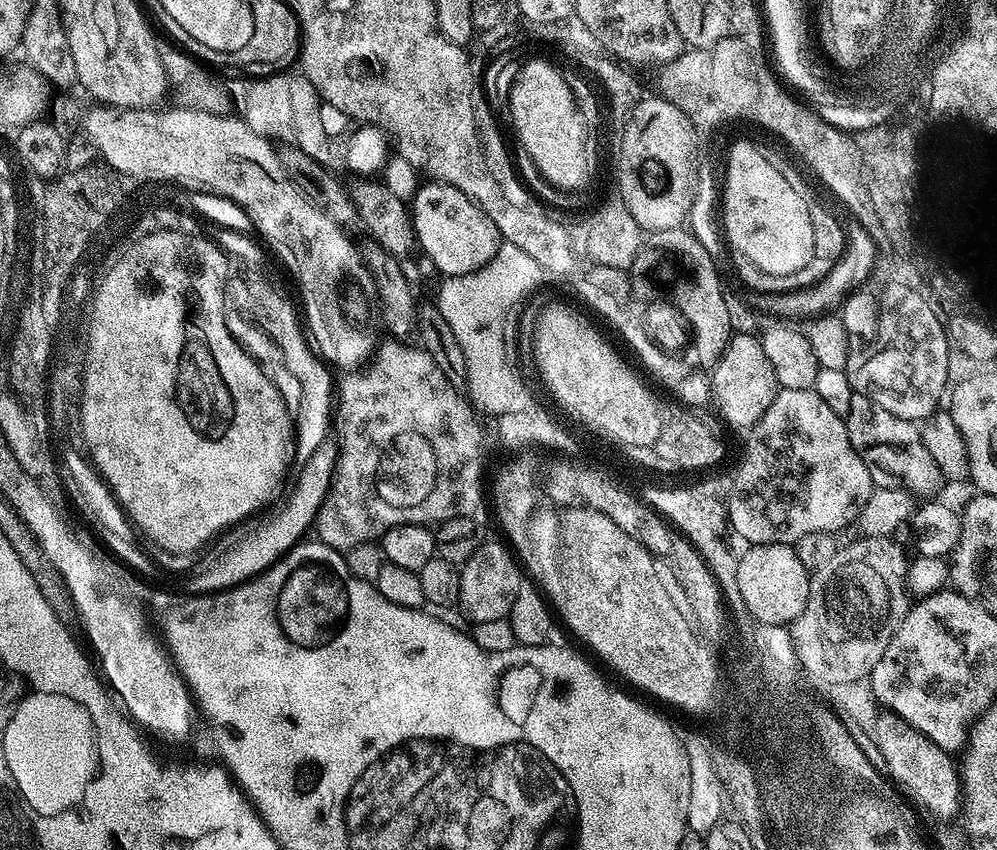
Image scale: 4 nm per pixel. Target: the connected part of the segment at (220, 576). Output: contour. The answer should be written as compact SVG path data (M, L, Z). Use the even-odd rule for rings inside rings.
M329 438L306 458L306 462L300 465L300 474L296 477L294 490L289 492L288 501L271 518L265 519L259 526L253 527L218 562L214 562L205 572L199 572L196 576L187 577L189 593L211 594L222 592L229 588L237 588L248 580L260 576L266 569L271 568L283 558L292 548L305 539L304 531L311 529L316 522L316 515L330 490L330 482L336 475L336 454L338 444L335 439Z

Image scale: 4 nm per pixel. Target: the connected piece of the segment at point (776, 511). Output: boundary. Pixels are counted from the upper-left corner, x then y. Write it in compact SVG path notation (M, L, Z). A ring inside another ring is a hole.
M780 388L770 410L747 433L748 449L743 450L746 460L743 469L738 470L734 490L729 496L727 519L733 533L745 545L786 544L795 545L798 538L806 534L831 532L840 534L847 524L857 523L866 498L870 498L873 482L866 462L858 458L850 442L845 417L834 414L826 402L812 388L790 390Z

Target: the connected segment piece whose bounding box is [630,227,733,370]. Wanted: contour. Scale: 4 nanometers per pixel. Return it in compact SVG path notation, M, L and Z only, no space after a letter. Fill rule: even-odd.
M679 227L648 232L633 259L630 275L637 285L648 283L650 287L657 288L661 292L659 295L677 308L684 323L694 327L697 364L701 370L711 370L724 352L733 330L723 301L725 289L720 286L720 276L712 261L713 253L698 242L695 234L684 231Z

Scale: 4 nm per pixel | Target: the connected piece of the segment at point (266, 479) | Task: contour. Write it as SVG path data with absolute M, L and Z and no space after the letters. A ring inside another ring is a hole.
M159 231L150 233L147 238L133 244L132 248L99 282L102 286L102 299L96 302L92 356L88 356L88 392L84 392L84 432L88 432L88 443L84 448L96 471L103 476L103 480L111 488L117 503L128 504L128 512L132 512L132 516L136 516L136 520L140 520L140 524L144 524L144 528L148 528L148 532L152 532L152 536L156 536L156 540L160 540L160 544L164 544L164 548L196 548L196 544L200 544L200 540L204 540L204 536L208 536L208 532L220 528L220 524L228 524L228 520L236 520L236 516L240 516L240 512L248 512L248 508L256 508L256 504L260 504L260 500L264 500L264 496L268 496L268 492L272 492L276 480L280 480L280 471L285 467L284 456L294 452L294 416L284 405L278 384L271 380L273 377L260 364L256 365L257 357L252 356L244 344L243 346L239 344L241 341L234 335L233 329L230 327L230 320L223 316L224 282L229 273L229 257L225 255L219 244L213 243L211 239L188 236L186 233L180 232Z

